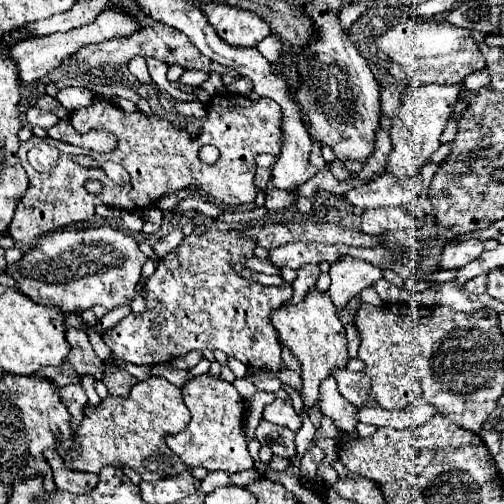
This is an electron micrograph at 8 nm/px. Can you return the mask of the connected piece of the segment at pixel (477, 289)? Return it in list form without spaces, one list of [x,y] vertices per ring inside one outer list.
[[[481,274],[481,276],[471,278],[471,280],[465,284],[465,290],[471,292],[471,294],[483,294],[483,292],[485,292],[485,284],[487,284],[487,276]]]

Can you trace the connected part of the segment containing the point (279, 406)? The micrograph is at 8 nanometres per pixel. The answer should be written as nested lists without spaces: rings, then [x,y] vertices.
[[[277,398],[273,404],[265,406],[263,410],[263,418],[271,424],[277,424],[277,426],[285,426],[289,430],[297,430],[301,426],[301,418],[297,416],[293,404],[289,400],[281,400]]]

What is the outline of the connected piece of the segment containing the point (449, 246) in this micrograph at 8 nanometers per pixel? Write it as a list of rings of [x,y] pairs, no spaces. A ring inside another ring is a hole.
[[[469,238],[469,240],[451,240],[445,244],[443,248],[443,256],[441,256],[441,266],[443,268],[463,268],[465,264],[469,264],[471,260],[479,258],[479,254],[483,252],[483,244],[477,238]]]

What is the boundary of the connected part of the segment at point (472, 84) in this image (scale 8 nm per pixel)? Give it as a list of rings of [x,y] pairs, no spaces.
[[[483,68],[483,70],[477,70],[477,72],[473,72],[471,76],[467,76],[465,78],[465,82],[463,82],[463,88],[481,88],[481,86],[485,86],[487,82],[491,80],[491,76],[489,76],[489,72]]]

